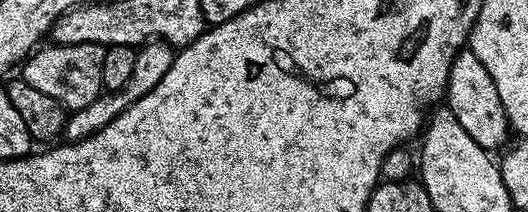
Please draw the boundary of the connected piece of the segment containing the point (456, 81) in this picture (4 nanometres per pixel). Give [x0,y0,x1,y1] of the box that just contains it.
[445,48,510,152]

